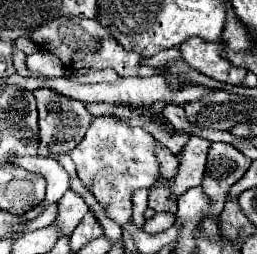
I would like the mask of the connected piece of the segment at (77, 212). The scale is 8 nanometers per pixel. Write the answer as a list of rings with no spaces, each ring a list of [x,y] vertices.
[[[67,190],[59,202],[59,218],[55,224],[61,228],[63,236],[71,236],[71,232],[75,230],[75,226],[83,220],[83,216],[87,212],[89,212],[89,208],[87,208],[85,200],[77,192]]]

